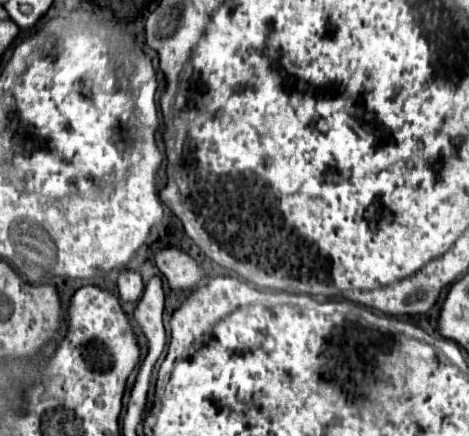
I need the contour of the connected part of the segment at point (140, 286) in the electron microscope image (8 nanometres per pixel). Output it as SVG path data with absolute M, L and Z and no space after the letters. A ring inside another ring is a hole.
M124 270L118 278L118 294L122 302L138 302L144 292L144 282L138 272Z

